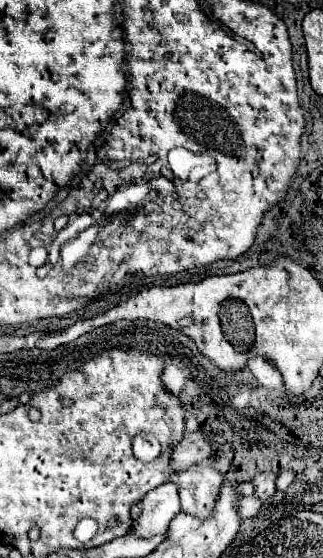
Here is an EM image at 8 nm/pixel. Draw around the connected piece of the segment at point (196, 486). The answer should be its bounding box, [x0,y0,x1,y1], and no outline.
[177,461,223,521]

